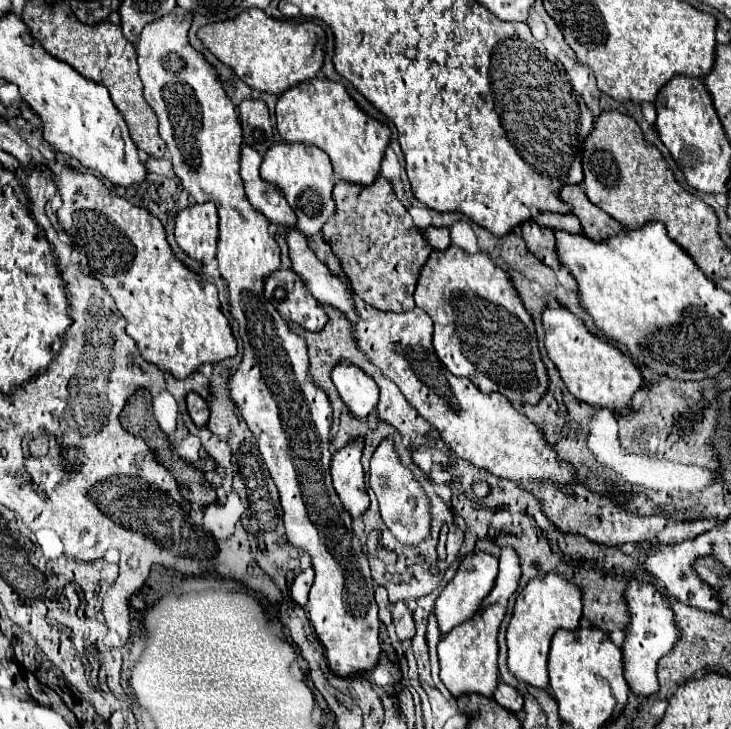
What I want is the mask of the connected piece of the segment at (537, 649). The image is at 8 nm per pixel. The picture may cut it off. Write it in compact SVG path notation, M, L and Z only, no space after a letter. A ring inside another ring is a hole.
M547 573L545 577L531 579L519 593L513 609L513 617L507 627L507 665L509 671L521 681L537 689L549 687L547 677L547 653L549 641L557 629L575 629L581 619L581 591L565 581L559 573Z

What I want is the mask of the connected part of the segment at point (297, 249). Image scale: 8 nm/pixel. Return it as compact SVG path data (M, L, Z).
M287 227L285 239L287 239L287 245L289 245L291 269L299 277L303 277L311 295L323 305L337 307L343 313L353 313L355 307L353 307L351 293L349 293L351 287L347 283L343 283L341 279L337 279L335 275L331 275L327 265L323 265L315 257L313 249L307 243L307 237L293 227Z

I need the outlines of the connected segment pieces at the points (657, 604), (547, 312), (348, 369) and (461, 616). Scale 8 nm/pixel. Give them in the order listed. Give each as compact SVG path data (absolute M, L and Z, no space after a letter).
M633 579L629 587L625 589L625 599L631 611L631 625L625 635L625 643L623 643L623 657L627 665L625 677L627 677L629 687L637 695L637 699L643 699L659 689L657 677L655 677L655 665L663 655L669 653L669 649L679 637L679 629L675 625L673 611L667 607L667 603L661 599L661 595L651 585Z
M545 307L541 317L545 329L545 351L559 371L569 393L589 403L591 407L603 407L611 411L629 407L633 393L643 383L643 377L633 361L625 357L619 349L589 333L587 327L565 307Z
M339 363L333 367L331 379L333 379L333 385L337 387L343 403L353 413L353 417L367 419L367 415L377 409L379 387L359 367Z
M473 553L473 555L467 555L455 577L447 583L447 587L441 591L441 595L437 597L435 601L435 617L437 617L437 625L439 625L439 631L445 635L449 633L453 627L457 627L459 623L467 621L481 605L481 601L487 597L487 593L491 591L493 583L495 583L495 577L497 577L497 557L489 555L489 553Z

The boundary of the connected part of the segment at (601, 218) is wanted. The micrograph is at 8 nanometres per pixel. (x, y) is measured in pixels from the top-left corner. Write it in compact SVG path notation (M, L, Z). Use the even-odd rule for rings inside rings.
M565 185L559 193L559 197L571 205L571 213L575 217L579 217L583 233L595 241L603 241L615 233L619 233L623 227L619 225L619 221L615 221L613 217L609 217L605 211L601 211L599 207L595 207L585 191L581 189L581 185Z

